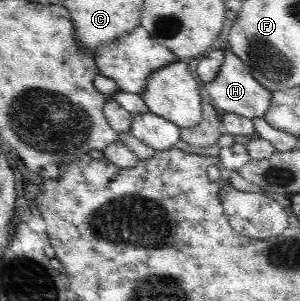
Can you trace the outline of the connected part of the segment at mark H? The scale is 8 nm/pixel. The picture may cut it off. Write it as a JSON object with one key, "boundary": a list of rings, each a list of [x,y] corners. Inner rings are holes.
{"boundary":[[[224,52],[225,60],[221,65],[219,74],[211,81],[206,83],[206,90],[213,98],[213,106],[217,110],[225,113],[233,113],[246,119],[264,118],[269,106],[271,106],[272,92],[263,86],[246,69],[245,63],[233,52]]]}

